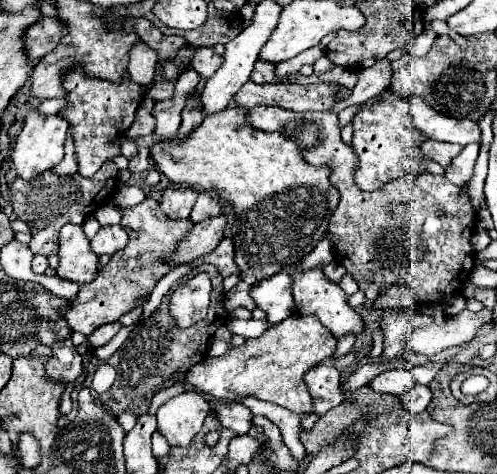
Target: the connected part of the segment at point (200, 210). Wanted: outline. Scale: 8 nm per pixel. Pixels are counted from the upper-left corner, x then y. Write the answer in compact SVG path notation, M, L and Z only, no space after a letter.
M199 194L193 210L191 210L191 216L189 220L193 220L193 224L201 222L201 220L207 220L207 218L215 218L219 214L219 202L215 202L211 196L207 194Z

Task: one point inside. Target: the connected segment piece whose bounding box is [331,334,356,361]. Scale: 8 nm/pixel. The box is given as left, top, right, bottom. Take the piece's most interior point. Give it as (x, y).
(345, 344)

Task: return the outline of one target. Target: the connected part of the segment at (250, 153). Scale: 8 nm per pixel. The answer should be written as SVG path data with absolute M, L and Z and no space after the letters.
M235 106L205 116L201 126L183 140L157 140L149 152L155 166L173 184L187 184L197 190L223 190L223 198L227 196L225 200L233 208L235 222L231 226L231 238L235 246L235 264L239 266L239 284L225 296L227 312L237 306L253 310L255 302L249 296L249 288L307 256L327 230L329 216L339 200L337 190L333 192L333 186L329 184L329 172L325 172L325 168L305 162L299 144L289 140L283 132L261 132L249 128L245 124L245 112L245 108Z

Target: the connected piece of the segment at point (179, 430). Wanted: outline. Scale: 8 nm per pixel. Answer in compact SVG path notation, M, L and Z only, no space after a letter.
M187 390L157 410L157 432L167 438L169 446L189 448L209 412L209 402L199 392Z

